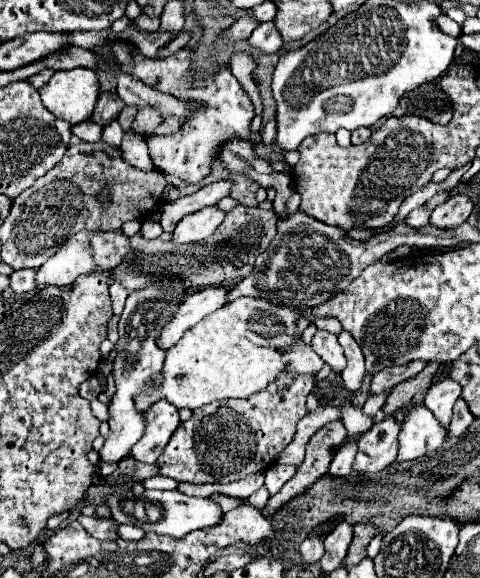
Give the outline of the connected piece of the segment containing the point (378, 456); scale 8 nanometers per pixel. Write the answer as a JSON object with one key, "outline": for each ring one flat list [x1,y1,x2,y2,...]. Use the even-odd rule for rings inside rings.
{"outline":[[385,416,383,420,375,422,371,430,359,436,359,452,353,464,353,472,371,476,395,462,399,454,399,430,399,420]]}

